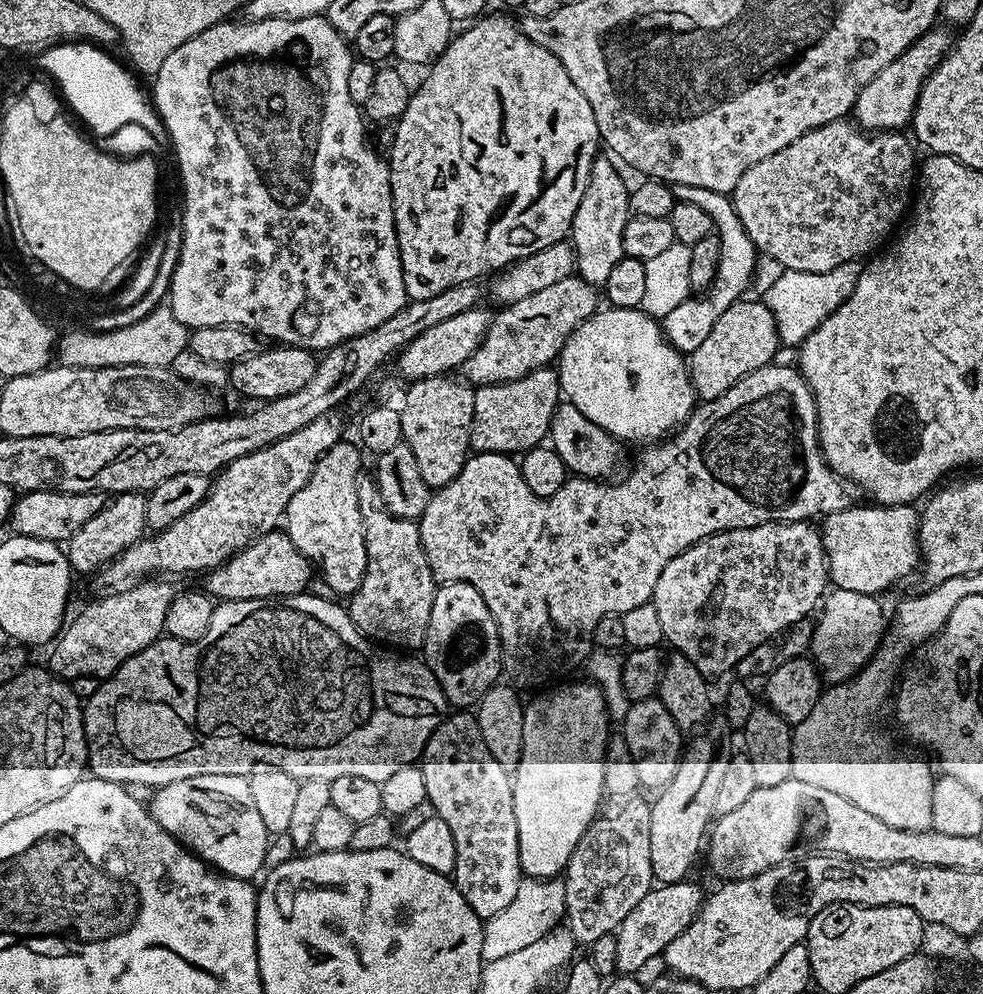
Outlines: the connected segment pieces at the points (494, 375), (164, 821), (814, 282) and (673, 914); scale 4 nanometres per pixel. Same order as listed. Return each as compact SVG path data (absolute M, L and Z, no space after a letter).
M573 274L562 278L562 282L537 290L530 294L530 298L522 298L522 302L501 307L492 317L486 338L482 338L482 346L466 358L463 379L472 386L501 384L514 382L535 368L549 367L559 357L571 332L598 311L596 296L598 300L596 286Z
M206 774L205 776L195 776L194 778L182 778L178 782L170 782L169 784L161 784L155 789L156 792L152 796L152 804L150 800L150 811L154 819L158 822L158 826L162 826L162 830L166 830L166 834L170 834L174 839L183 844L185 848L194 856L199 856L205 864L222 872L226 876L236 876L240 880L251 881L252 875L256 871L264 868L264 859L266 858L266 850L268 849L268 841L270 839L266 826L262 826L262 818L258 814L258 810L254 807L254 801L250 798L250 786L244 776L227 776L226 774Z
M860 260L842 262L842 266L834 266L834 270L825 272L781 271L781 276L762 295L762 303L770 310L770 314L774 314L781 345L798 346L816 327L826 322L826 318L830 318L830 314L834 314L834 310L838 310L838 306L842 306L850 294L854 294L861 271Z
M685 878L676 884L653 886L646 898L642 898L642 902L638 902L638 906L634 906L634 910L630 910L626 918L622 918L620 927L614 933L618 942L617 973L639 973L639 968L646 967L655 956L657 959L663 954L666 946L670 946L670 942L674 942L674 938L678 938L678 934L682 934L682 930L690 926L690 922L694 922L706 899L706 892L690 881L691 879Z

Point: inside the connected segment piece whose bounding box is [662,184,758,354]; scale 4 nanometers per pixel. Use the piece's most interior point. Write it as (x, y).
(686, 326)

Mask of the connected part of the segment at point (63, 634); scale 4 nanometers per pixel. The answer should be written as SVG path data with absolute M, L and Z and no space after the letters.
M149 578L133 588L112 590L90 601L57 635L46 661L48 671L69 682L79 676L107 678L131 656L161 639L166 610L170 610L170 602L178 595L177 589L172 589L164 580L167 579Z

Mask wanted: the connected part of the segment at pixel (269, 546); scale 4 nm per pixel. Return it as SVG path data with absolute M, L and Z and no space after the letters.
M273 530L264 536L259 536L253 544L247 544L241 552L237 552L225 564L219 564L218 567L207 573L206 591L209 596L220 602L226 600L271 600L282 596L301 595L307 589L304 587L311 582L312 576L314 580L312 563L300 553L298 546L294 546L287 531Z

